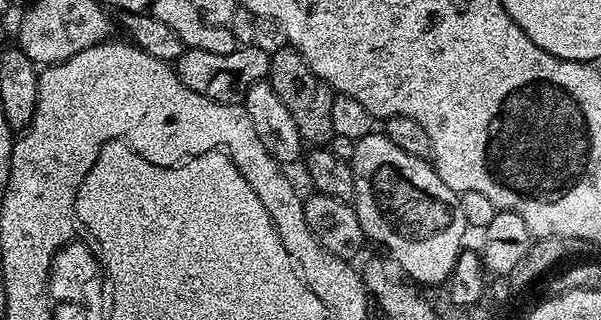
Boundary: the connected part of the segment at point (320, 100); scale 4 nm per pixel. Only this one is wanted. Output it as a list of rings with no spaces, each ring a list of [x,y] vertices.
[[[282,47],[271,53],[271,62],[266,80],[271,82],[273,91],[277,91],[277,96],[281,98],[281,103],[285,103],[285,108],[289,111],[293,123],[297,123],[297,131],[301,139],[311,147],[330,146],[333,131],[333,99],[336,94],[331,86],[326,85],[305,63],[305,59],[300,55],[298,49]]]

